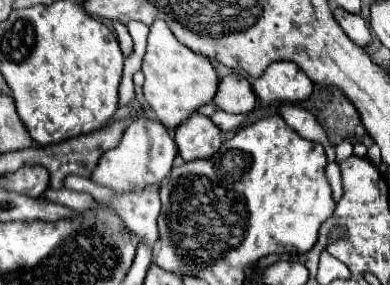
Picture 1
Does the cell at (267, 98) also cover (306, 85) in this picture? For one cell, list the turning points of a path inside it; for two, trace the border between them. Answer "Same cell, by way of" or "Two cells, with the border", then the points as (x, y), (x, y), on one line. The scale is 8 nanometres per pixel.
Same cell, by way of (280, 94), (289, 87)

